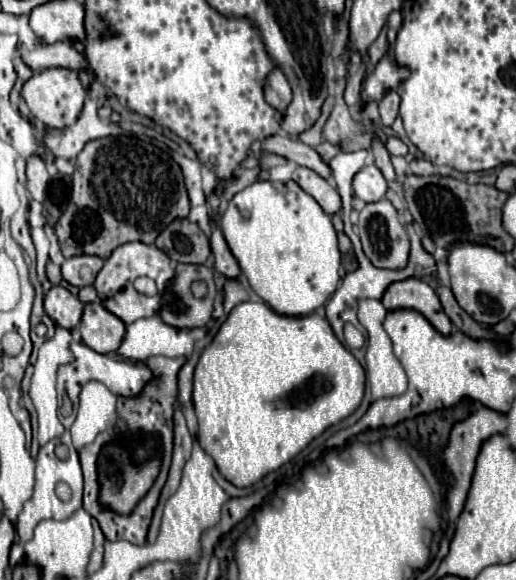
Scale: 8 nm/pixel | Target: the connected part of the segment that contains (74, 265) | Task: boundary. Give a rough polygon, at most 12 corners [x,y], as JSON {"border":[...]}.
{"border":[[73,256],[61,264],[63,278],[79,288],[93,284],[103,260]]}

